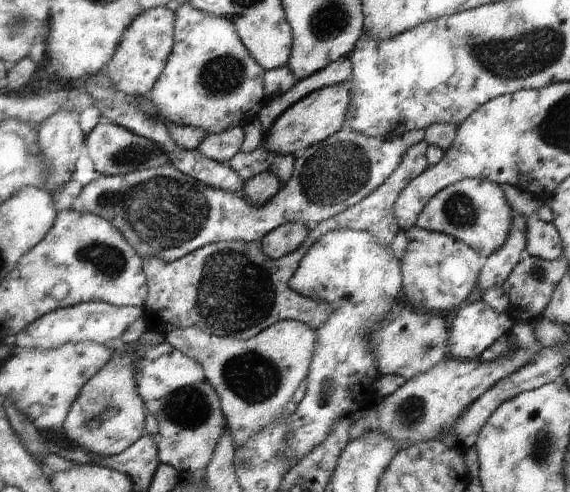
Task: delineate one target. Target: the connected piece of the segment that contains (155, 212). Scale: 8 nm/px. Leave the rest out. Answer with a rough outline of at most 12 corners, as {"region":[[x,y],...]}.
{"region":[[341,129],[262,206],[167,163],[101,176],[71,209],[141,259],[314,226],[385,183],[413,130]]}

